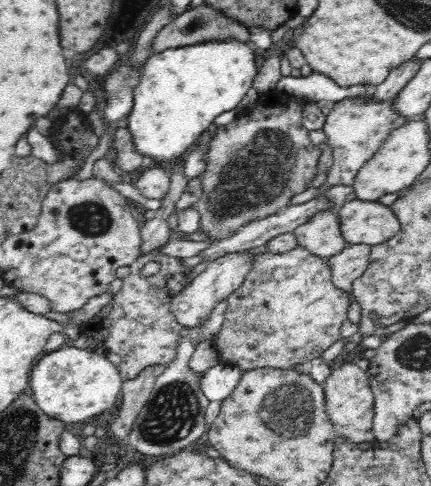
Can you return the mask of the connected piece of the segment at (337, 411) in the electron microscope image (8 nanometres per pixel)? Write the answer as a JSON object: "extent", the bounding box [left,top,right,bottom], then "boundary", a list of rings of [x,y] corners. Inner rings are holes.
{"extent":[322,362,375,444],"boundary":[[[345,362],[332,370],[330,376],[322,382],[325,392],[326,411],[338,435],[346,437],[356,444],[375,440],[373,416],[375,398],[370,376],[356,363]]]}

